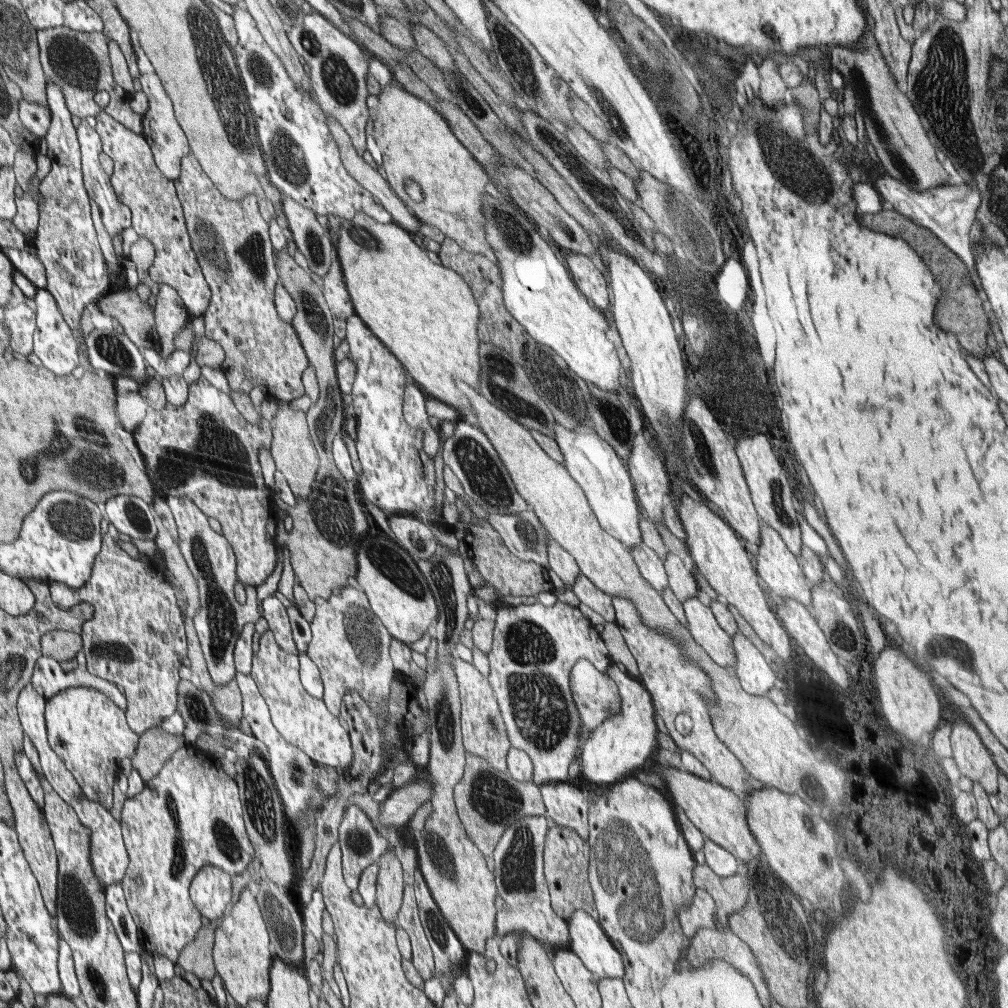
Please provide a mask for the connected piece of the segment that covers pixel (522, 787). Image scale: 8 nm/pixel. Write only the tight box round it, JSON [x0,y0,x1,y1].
[454,754,546,865]

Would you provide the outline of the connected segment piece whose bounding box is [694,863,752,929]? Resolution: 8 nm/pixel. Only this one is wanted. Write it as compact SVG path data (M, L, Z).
M705 863L696 866L694 875L695 886L703 889L715 899L719 908L719 926L728 927L728 917L738 914L746 905L748 893L752 890L750 875L734 873L733 876L722 878Z

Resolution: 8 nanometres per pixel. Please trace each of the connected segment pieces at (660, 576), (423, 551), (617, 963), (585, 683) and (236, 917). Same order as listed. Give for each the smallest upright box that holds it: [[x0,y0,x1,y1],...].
[[631,544,670,590],[388,515,436,559],[565,909,624,978],[570,659,623,742],[215,888,271,1007]]

